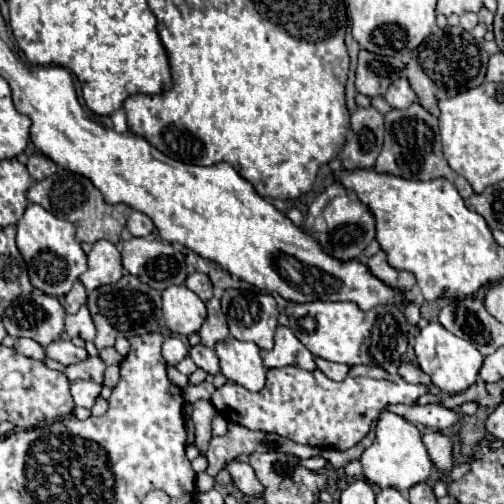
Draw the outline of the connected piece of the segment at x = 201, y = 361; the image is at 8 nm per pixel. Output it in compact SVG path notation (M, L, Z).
M200 343L200 345L194 345L194 347L190 349L190 359L192 359L200 369L204 369L204 371L210 373L210 375L216 375L216 373L220 371L216 353L214 353L210 347L202 345L202 343Z

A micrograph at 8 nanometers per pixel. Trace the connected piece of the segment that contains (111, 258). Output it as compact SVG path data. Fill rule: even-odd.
M96 241L88 253L88 271L80 275L80 281L86 289L96 289L108 283L118 283L124 275L120 267L120 251L110 241Z

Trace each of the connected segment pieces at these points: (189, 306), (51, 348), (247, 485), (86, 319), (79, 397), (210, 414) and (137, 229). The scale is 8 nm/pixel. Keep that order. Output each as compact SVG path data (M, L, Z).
M176 285L176 287L164 289L162 313L164 313L166 327L172 333L192 335L200 331L204 323L206 307L204 307L204 301L186 285Z
M68 339L52 341L50 345L44 347L44 351L46 351L48 359L54 359L54 361L58 361L62 365L72 365L72 363L78 363L80 359L88 357L86 349L80 349L80 347L72 345L72 341L68 341Z
M228 463L226 469L230 471L232 479L234 479L234 485L244 493L244 495L250 495L250 497L262 497L264 493L264 487L262 483L256 479L252 467L248 463Z
M80 307L78 313L66 315L64 325L66 325L66 333L70 337L82 337L84 341L92 341L94 335L96 335L96 329L94 329L94 323L92 323L88 307Z
M84 379L70 383L70 393L72 393L74 403L80 407L88 407L88 409L94 405L94 399L100 395L100 389L102 387L98 383L84 381Z
M196 401L192 407L192 421L196 425L196 447L204 455L204 451L208 449L208 441L212 439L212 419L218 415L218 411L210 401Z
M132 211L130 217L128 217L128 231L134 235L134 237L148 237L152 235L154 231L154 223L148 215L140 213L140 211Z

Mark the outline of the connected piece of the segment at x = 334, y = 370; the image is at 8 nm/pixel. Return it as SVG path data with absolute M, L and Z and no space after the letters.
M316 357L314 361L316 361L316 367L326 377L330 377L332 381L344 381L346 375L348 375L348 371L350 371L350 367L348 365L342 365L342 363L332 363L332 361L326 361L326 359L320 359L320 357Z

